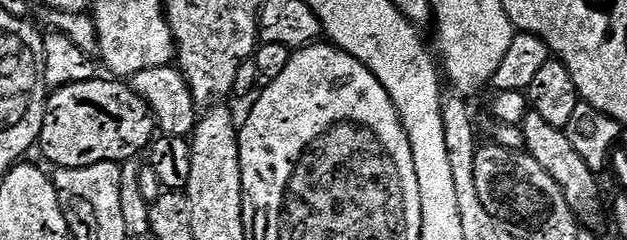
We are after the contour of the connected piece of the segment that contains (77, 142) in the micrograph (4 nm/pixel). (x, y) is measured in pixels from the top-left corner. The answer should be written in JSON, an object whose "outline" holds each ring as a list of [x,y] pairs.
{"outline":[[[93,77],[78,83],[69,83],[57,88],[46,103],[46,116],[42,119],[42,155],[58,169],[68,167],[91,167],[97,163],[121,164],[149,148],[156,135],[154,116],[140,96],[125,82],[113,78]]]}

